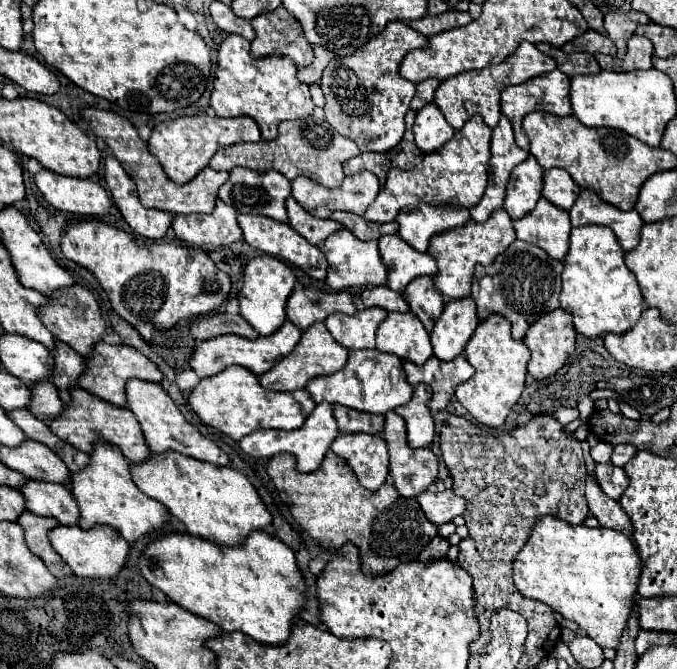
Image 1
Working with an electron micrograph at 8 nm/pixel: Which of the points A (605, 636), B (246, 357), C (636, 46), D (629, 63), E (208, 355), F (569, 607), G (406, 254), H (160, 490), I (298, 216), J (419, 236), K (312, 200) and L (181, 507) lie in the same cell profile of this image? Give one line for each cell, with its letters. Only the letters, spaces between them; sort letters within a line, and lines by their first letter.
A F
B E
C D
G
H L
I
J
K

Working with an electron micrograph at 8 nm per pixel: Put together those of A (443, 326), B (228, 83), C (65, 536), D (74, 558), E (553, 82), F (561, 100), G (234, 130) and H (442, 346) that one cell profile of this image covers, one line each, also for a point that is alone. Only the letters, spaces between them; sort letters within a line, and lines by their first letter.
A H
B
C D
E F
G

